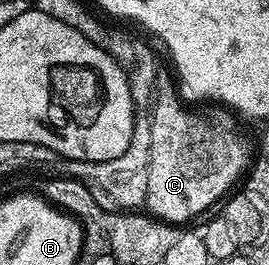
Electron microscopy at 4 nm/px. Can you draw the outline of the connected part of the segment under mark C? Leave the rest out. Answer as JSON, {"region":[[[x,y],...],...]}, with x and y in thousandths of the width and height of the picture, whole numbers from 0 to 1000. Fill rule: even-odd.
{"region":[[[599,257],[565,336],[558,634],[535,777],[569,823],[636,845],[688,845],[803,758],[814,766],[929,626],[922,536],[892,509],[866,419],[814,392],[773,408],[788,415],[710,415],[695,396],[710,400],[677,366],[643,283]]]}

